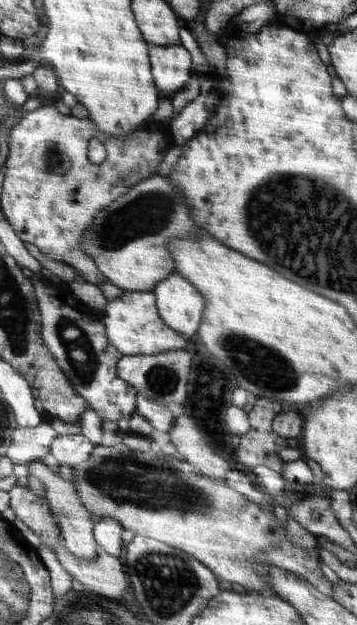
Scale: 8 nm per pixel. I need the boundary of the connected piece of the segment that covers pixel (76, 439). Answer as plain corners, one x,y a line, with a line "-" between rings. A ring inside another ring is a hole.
82,434
61,435
53,440
50,454
59,462
68,466
85,463
91,457
96,446

